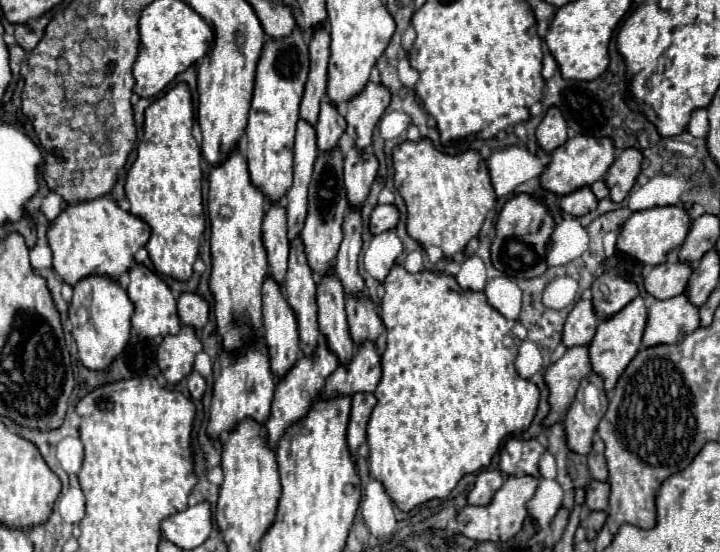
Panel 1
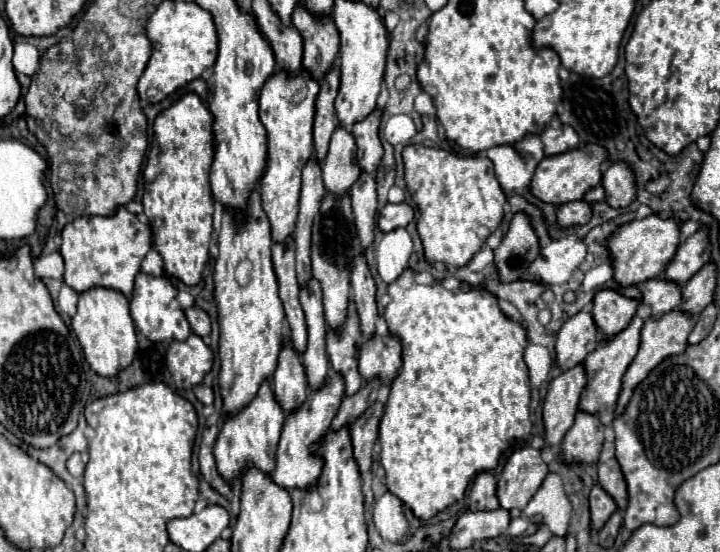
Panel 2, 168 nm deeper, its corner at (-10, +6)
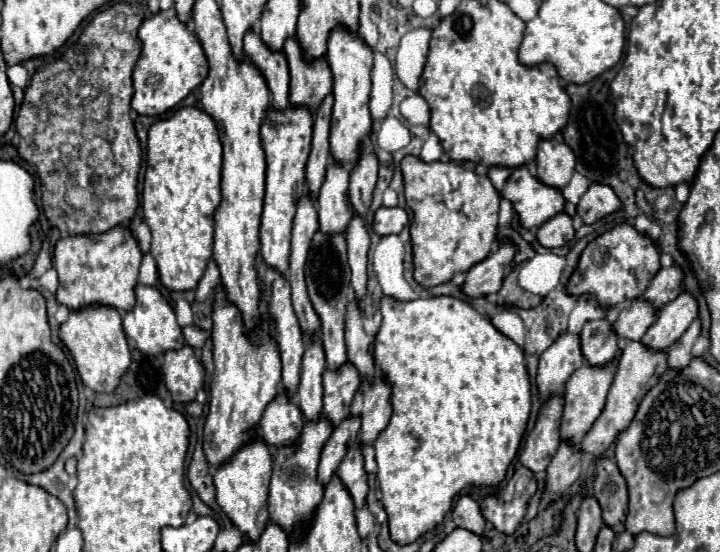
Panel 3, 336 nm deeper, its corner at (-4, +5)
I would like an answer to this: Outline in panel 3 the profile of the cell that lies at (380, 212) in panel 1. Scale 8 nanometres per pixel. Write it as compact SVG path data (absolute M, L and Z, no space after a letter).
M378 208L374 214L374 232L384 236L384 234L400 234L400 230L408 224L408 214L404 208Z

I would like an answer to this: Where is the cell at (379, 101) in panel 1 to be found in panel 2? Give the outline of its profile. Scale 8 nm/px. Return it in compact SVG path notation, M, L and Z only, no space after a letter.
M374 111L364 121L350 127L358 147L358 165L364 173L370 173L370 175L376 173L384 155L384 149L378 137L378 125L380 125L380 111Z

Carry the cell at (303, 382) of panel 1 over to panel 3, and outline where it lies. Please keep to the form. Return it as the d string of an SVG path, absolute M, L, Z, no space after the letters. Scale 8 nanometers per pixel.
M320 414L316 420L304 422L304 428L294 444L280 446L274 452L274 472L270 480L268 512L270 520L280 524L286 532L292 532L292 526L296 526L300 518L308 518L308 514L312 514L312 506L316 506L316 502L320 502L324 494L324 486L316 478L316 468L320 460L320 450L328 440L328 434L332 434L332 424L324 414Z

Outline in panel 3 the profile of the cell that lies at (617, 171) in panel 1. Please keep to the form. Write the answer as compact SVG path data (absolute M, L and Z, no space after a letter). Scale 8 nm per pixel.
M590 184L586 194L578 202L578 214L582 216L584 224L592 224L612 212L616 212L622 206L620 198L608 184Z

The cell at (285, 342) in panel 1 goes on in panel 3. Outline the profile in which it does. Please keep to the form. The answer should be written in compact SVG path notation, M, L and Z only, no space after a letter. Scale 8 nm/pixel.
M282 390L264 410L260 436L270 446L284 446L284 442L292 442L292 438L300 434L300 422L304 422L300 408L290 400L288 392Z

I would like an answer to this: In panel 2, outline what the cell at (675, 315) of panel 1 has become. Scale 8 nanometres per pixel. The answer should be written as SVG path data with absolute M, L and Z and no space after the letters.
M640 305L638 311L636 311L636 315L644 319L644 327L640 331L640 351L634 357L634 361L630 363L628 371L624 373L622 391L620 391L614 415L622 413L622 409L626 409L626 401L630 401L630 393L634 393L634 385L638 385L638 381L644 381L646 373L650 373L650 369L654 369L654 365L658 365L658 361L664 361L666 357L674 357L678 353L684 353L684 349L688 345L686 339L688 339L690 331L692 331L692 319L686 313L678 313L678 309L662 315L660 319L652 319L650 309L646 305Z

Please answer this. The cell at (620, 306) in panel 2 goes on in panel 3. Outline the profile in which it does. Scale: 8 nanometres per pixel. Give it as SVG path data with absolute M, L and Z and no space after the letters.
M606 318L586 322L580 332L580 344L582 354L592 366L608 364L618 354L618 334Z

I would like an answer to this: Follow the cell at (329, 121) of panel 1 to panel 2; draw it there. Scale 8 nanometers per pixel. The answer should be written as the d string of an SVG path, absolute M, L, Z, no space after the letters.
M336 127L330 141L330 151L322 163L324 187L328 193L334 193L334 197L342 197L342 193L348 193L358 177L360 169L356 161L354 137L348 129Z

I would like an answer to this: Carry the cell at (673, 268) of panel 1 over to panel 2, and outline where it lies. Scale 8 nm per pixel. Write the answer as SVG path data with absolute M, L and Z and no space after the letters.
M662 277L642 283L640 291L642 291L642 303L650 307L650 313L654 319L674 311L682 299L680 287L664 281Z

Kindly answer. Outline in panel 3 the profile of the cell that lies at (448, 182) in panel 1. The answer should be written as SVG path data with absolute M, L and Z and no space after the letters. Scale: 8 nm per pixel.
M416 156L402 158L404 196L414 214L410 224L414 250L414 280L432 288L458 272L468 272L484 260L498 234L498 202L500 192L488 176L478 176L454 162L424 162Z

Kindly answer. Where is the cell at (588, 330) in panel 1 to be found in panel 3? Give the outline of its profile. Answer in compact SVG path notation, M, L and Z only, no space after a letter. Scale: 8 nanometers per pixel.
M560 332L556 342L540 356L538 366L538 388L542 398L550 394L564 394L564 384L570 374L584 364L584 354L580 348L580 336L572 332Z

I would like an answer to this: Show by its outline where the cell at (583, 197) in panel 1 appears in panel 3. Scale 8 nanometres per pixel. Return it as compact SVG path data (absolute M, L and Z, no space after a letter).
M560 212L556 216L552 216L550 220L546 220L540 228L538 228L538 240L542 246L546 248L558 248L568 244L574 238L576 230L572 226L572 216L568 216L566 212Z

